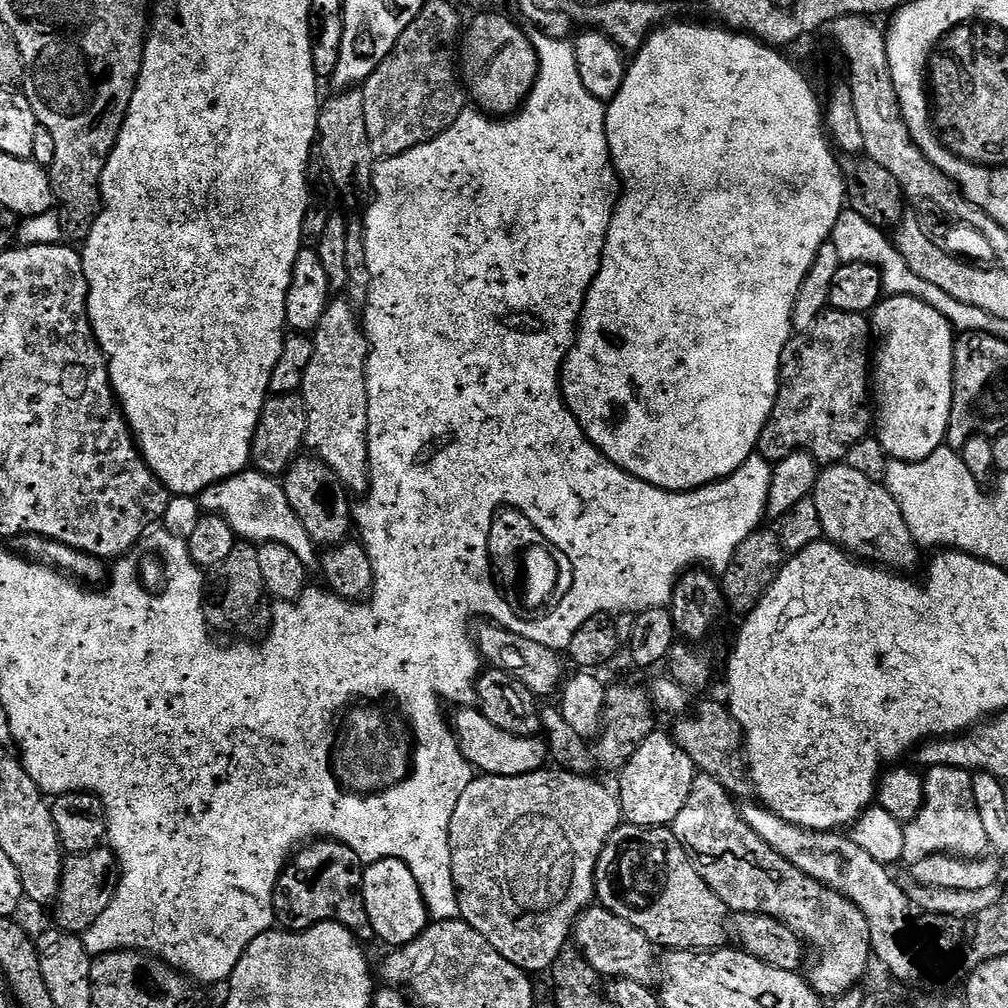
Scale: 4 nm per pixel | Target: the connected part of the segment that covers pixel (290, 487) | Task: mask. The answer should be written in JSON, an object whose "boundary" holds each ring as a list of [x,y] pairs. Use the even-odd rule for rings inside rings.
{"boundary":[[[308,454],[301,455],[288,465],[287,472],[282,476],[282,483],[286,502],[290,502],[290,510],[294,510],[298,522],[302,522],[313,545],[340,546],[349,539],[354,528],[354,516],[350,511],[350,504],[348,508],[346,501],[336,497],[337,485],[334,483],[333,474],[320,460]]]}

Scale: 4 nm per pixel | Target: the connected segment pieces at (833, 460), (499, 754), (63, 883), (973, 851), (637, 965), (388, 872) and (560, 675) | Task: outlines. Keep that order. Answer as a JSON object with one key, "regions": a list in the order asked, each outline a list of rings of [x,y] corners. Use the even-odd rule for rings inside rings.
{"regions":[[[[825,311],[808,332],[793,335],[780,359],[780,389],[774,410],[760,435],[759,455],[768,462],[785,460],[795,452],[806,452],[824,466],[841,463],[874,424],[870,407],[870,320],[867,315]]],[[[476,706],[461,707],[456,716],[454,735],[462,754],[477,773],[485,776],[525,776],[541,771],[549,759],[548,745],[543,739],[533,736],[514,736],[494,726]]],[[[101,846],[86,854],[69,855],[60,871],[60,886],[56,889],[54,909],[56,908],[55,927],[62,932],[82,934],[110,906],[112,895],[116,893],[118,865],[111,848]]],[[[929,768],[923,773],[924,805],[920,813],[903,825],[904,830],[904,860],[911,862],[927,856],[958,856],[961,858],[976,858],[980,851],[988,848],[986,832],[982,830],[982,820],[978,818],[978,810],[972,794],[973,773],[962,768]]],[[[589,906],[580,913],[574,925],[574,948],[601,978],[633,980],[639,984],[650,981],[651,976],[653,979],[654,945],[641,932],[622,922],[622,918],[599,906]]],[[[373,860],[363,869],[364,909],[368,915],[367,927],[389,949],[405,948],[430,923],[424,895],[420,892],[414,874],[400,860]]],[[[484,622],[480,629],[475,629],[474,643],[476,651],[480,653],[481,661],[489,669],[505,672],[513,684],[519,686],[525,693],[533,697],[557,695],[562,681],[565,679],[565,661],[561,653],[555,648],[547,648],[539,642],[530,642],[530,638],[522,638],[519,631],[501,628],[495,622]],[[560,656],[561,660],[560,661]],[[533,692],[533,693],[532,693]]]]}

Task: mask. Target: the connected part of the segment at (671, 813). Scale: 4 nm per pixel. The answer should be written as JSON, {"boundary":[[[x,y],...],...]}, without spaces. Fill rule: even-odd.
{"boundary":[[[653,731],[634,750],[634,758],[622,769],[619,769],[620,788],[618,799],[623,819],[639,828],[663,828],[671,825],[678,818],[686,798],[690,798],[692,784],[698,773],[694,762],[672,739],[671,735]]]}

